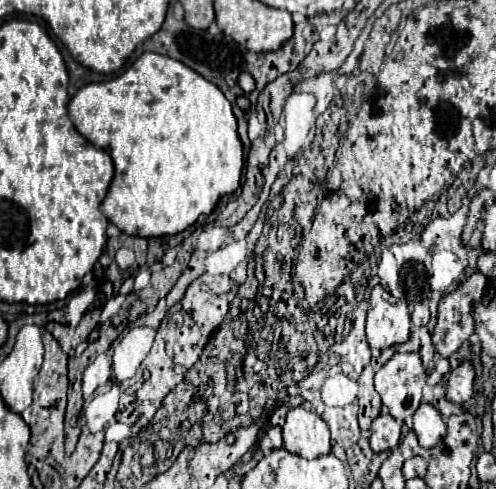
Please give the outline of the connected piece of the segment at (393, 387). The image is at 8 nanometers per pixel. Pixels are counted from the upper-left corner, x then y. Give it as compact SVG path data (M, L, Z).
M395 353L377 373L375 389L389 415L405 423L421 403L421 391L427 381L419 353Z

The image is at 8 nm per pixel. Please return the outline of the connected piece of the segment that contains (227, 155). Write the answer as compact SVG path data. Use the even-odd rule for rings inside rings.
M147 51L119 77L81 87L71 97L67 109L75 129L95 147L105 147L113 157L115 175L101 211L127 235L163 237L181 233L201 213L211 213L223 195L239 187L243 145L237 135L237 119L231 103L217 85L181 61Z

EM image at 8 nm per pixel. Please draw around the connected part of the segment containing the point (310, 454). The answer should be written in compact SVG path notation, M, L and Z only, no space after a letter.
M295 407L287 413L283 425L283 445L287 451L305 459L315 459L331 451L329 429L325 421L303 407Z

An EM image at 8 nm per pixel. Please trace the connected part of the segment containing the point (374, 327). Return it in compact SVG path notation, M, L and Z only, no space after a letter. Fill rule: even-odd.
M381 285L371 289L367 311L367 343L373 349L387 349L409 339L411 315L405 299L393 297Z

